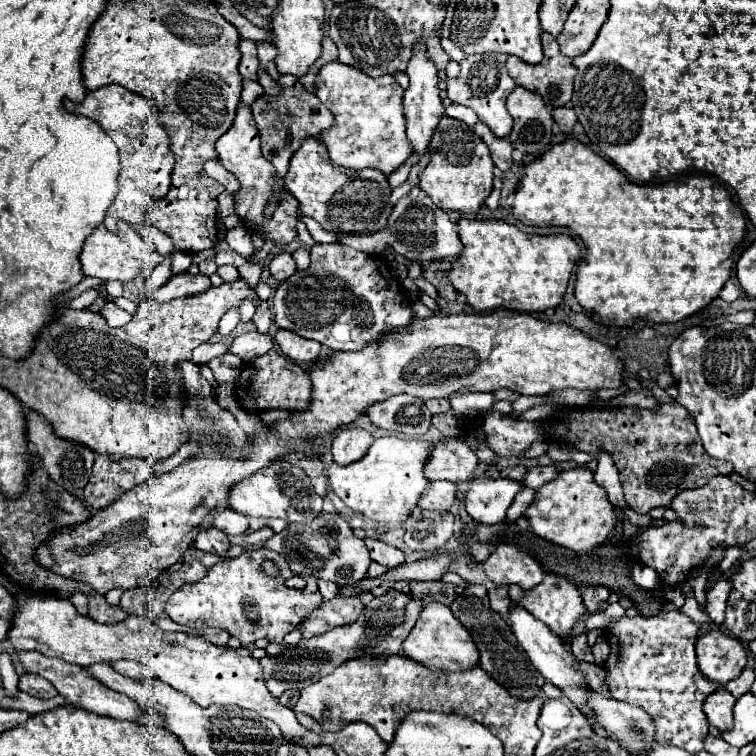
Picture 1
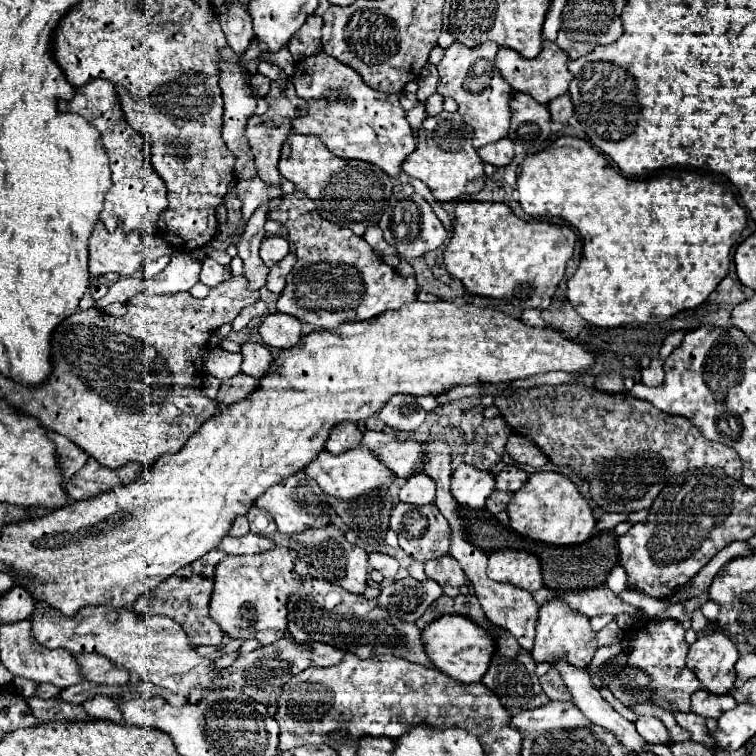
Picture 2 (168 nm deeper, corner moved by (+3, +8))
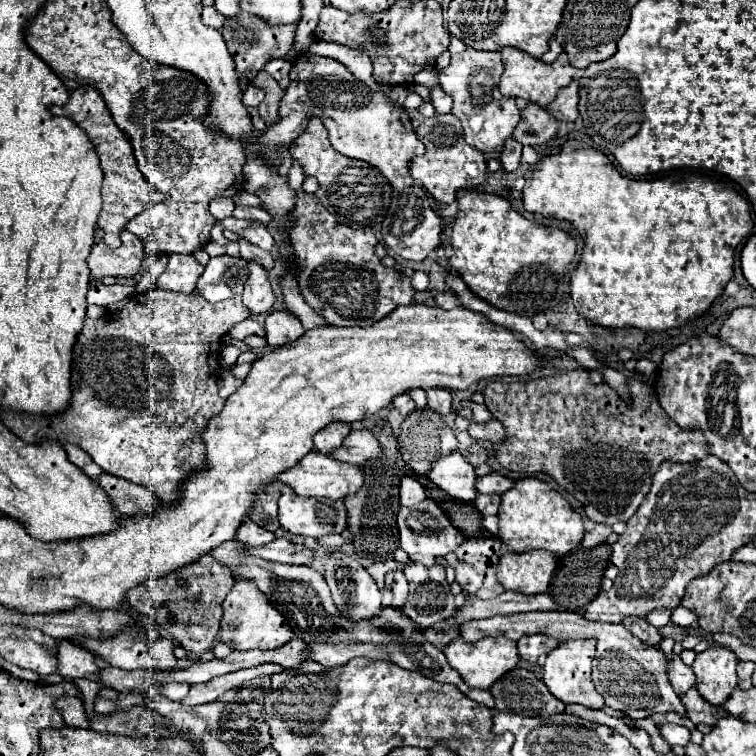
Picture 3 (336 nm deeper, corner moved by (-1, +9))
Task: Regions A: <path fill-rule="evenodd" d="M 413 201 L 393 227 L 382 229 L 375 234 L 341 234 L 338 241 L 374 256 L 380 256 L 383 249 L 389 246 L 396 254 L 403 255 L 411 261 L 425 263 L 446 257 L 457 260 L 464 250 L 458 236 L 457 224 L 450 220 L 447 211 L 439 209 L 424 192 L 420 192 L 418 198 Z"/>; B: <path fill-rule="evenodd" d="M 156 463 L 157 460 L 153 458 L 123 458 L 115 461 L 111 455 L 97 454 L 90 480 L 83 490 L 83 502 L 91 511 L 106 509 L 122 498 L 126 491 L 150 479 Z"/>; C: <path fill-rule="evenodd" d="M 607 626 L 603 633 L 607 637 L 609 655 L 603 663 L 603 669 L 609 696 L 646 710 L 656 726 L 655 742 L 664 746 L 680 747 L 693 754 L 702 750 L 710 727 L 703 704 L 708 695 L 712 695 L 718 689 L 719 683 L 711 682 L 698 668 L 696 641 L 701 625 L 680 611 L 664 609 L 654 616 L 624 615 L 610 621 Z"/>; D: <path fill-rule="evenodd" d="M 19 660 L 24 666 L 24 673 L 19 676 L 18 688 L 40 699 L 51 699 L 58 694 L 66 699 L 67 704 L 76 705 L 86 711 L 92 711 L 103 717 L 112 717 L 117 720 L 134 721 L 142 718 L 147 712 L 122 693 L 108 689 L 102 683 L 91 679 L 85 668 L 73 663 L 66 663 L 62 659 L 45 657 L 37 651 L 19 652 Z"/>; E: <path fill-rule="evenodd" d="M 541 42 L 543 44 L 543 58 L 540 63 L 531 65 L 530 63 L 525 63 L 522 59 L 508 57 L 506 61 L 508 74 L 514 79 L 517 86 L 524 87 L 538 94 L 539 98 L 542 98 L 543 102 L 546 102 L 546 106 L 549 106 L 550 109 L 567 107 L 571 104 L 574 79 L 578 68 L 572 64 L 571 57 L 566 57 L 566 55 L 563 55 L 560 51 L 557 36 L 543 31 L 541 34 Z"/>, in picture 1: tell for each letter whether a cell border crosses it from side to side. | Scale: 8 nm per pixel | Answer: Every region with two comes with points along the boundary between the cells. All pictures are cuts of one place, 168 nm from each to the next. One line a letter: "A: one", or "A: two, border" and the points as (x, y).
A: one
B: one
C: one
D: two, border (24, 672), (37, 673), (45, 678), (58, 693)
E: one

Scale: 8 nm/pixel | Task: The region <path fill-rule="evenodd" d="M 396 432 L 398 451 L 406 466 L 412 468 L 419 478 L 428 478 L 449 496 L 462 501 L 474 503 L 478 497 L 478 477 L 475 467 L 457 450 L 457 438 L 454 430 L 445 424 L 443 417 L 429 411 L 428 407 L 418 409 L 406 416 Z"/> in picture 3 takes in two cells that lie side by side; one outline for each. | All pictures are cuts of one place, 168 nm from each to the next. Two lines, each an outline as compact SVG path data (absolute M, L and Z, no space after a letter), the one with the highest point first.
M428 407L418 409L415 413L406 416L404 422L400 424L400 429L396 432L398 451L406 466L412 468L413 474L419 478L427 478L435 460L449 456L457 450L457 438L454 430L445 424L443 417L429 411Z
M460 451L435 460L427 478L459 501L474 503L478 497L478 477L475 467Z

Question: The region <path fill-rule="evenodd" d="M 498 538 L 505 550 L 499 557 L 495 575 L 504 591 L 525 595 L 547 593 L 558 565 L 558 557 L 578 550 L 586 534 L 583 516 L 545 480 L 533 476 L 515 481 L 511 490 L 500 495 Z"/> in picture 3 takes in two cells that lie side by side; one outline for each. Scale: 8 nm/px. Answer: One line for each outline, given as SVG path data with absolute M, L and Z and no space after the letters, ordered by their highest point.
M533 476L515 481L511 490L500 495L498 538L512 552L545 550L556 557L578 550L586 534L583 516L578 514L563 495L545 480Z
M503 550L495 575L504 591L525 595L547 593L558 565L558 557L545 550Z

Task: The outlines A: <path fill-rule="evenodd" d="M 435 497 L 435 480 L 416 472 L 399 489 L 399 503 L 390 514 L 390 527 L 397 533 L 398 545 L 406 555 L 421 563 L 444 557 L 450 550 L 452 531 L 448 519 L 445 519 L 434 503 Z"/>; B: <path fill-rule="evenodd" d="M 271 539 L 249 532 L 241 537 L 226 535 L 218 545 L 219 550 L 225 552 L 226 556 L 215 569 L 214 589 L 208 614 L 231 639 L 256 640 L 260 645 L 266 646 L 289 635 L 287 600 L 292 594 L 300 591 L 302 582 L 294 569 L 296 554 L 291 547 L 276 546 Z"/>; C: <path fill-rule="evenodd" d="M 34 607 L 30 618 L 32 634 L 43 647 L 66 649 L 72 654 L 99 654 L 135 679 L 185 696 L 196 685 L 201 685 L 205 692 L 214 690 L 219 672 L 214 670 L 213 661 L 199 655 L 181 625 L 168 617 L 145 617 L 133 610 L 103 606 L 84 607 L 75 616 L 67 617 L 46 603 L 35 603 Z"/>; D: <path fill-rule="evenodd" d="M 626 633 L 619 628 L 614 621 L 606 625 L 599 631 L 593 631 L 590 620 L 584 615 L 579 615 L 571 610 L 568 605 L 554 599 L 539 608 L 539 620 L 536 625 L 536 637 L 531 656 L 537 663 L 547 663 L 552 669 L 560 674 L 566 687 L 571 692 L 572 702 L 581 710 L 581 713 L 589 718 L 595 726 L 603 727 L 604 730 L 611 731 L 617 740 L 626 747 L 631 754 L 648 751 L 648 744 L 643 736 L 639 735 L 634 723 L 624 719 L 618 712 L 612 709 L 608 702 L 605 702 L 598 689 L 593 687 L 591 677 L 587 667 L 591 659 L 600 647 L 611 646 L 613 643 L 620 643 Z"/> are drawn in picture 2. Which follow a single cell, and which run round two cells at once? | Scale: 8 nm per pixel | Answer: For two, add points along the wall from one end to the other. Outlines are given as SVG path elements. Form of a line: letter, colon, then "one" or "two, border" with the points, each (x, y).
A: two, border (399, 502), (415, 505), (433, 502)
B: two, border (275, 546), (252, 554), (226, 555)
C: one
D: two, border (551, 666), (558, 659), (564, 659), (573, 666), (586, 668)

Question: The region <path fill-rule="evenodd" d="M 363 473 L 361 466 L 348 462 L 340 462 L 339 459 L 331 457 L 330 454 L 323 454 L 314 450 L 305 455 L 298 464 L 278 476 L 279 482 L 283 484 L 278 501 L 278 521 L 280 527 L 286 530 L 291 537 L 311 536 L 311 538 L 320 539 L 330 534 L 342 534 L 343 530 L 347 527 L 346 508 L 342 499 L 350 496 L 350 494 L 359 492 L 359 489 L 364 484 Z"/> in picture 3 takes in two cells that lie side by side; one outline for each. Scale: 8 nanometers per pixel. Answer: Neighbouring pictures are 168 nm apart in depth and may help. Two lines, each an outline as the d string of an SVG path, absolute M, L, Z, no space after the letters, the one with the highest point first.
M316 450L305 455L298 464L292 466L278 476L279 482L291 486L297 495L302 497L314 497L314 499L342 500L350 494L356 494L363 486L364 474L361 466L348 462L340 462L330 454L323 454Z
M283 484L279 496L279 525L286 530L291 537L304 536L311 538L324 538L330 534L342 534L347 527L346 508L342 500L314 499L314 497L302 497L292 490L291 486Z

